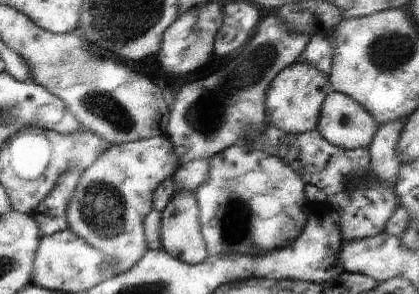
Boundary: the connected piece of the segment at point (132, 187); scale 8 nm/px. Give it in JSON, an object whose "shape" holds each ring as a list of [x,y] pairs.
{"shape":[[[166,134],[112,145],[90,168],[83,170],[67,209],[70,229],[112,258],[120,273],[132,269],[148,251],[146,218],[153,210],[152,194],[160,182],[174,174],[179,164],[174,146]]]}

